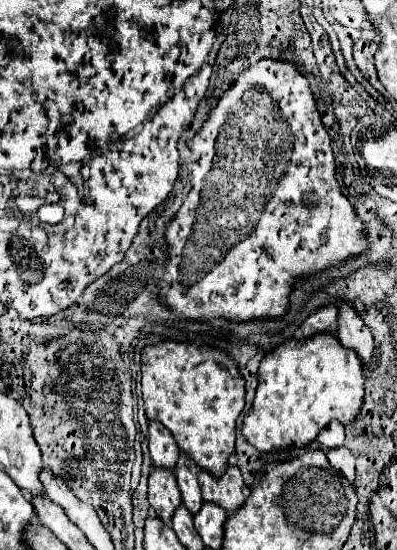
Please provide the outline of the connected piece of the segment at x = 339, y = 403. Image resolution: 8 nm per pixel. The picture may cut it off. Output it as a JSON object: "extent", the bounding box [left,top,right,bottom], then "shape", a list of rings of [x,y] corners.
{"extent":[241,335,363,453],"shape":[[[315,335],[305,343],[291,339],[279,349],[265,355],[259,367],[259,387],[251,411],[245,415],[241,433],[243,437],[263,453],[281,447],[305,447],[317,439],[317,435],[337,419],[341,425],[353,423],[353,417],[359,415],[363,405],[363,365],[355,351],[341,347],[335,335]]]}

